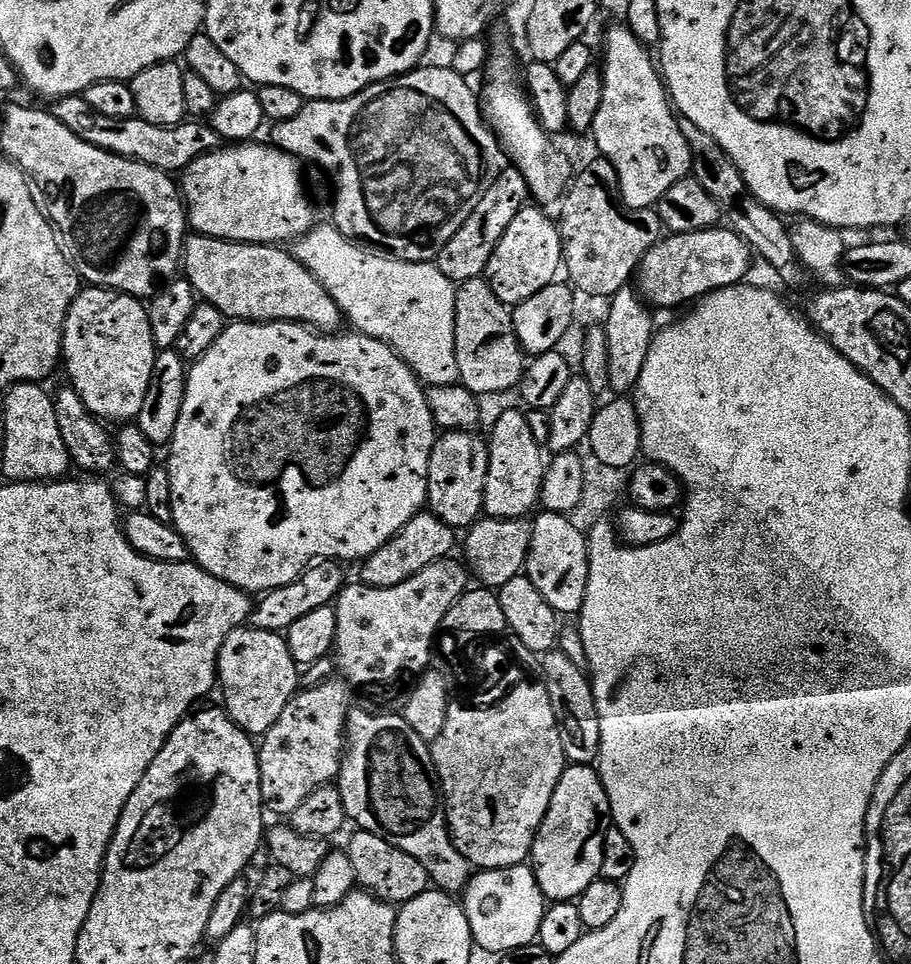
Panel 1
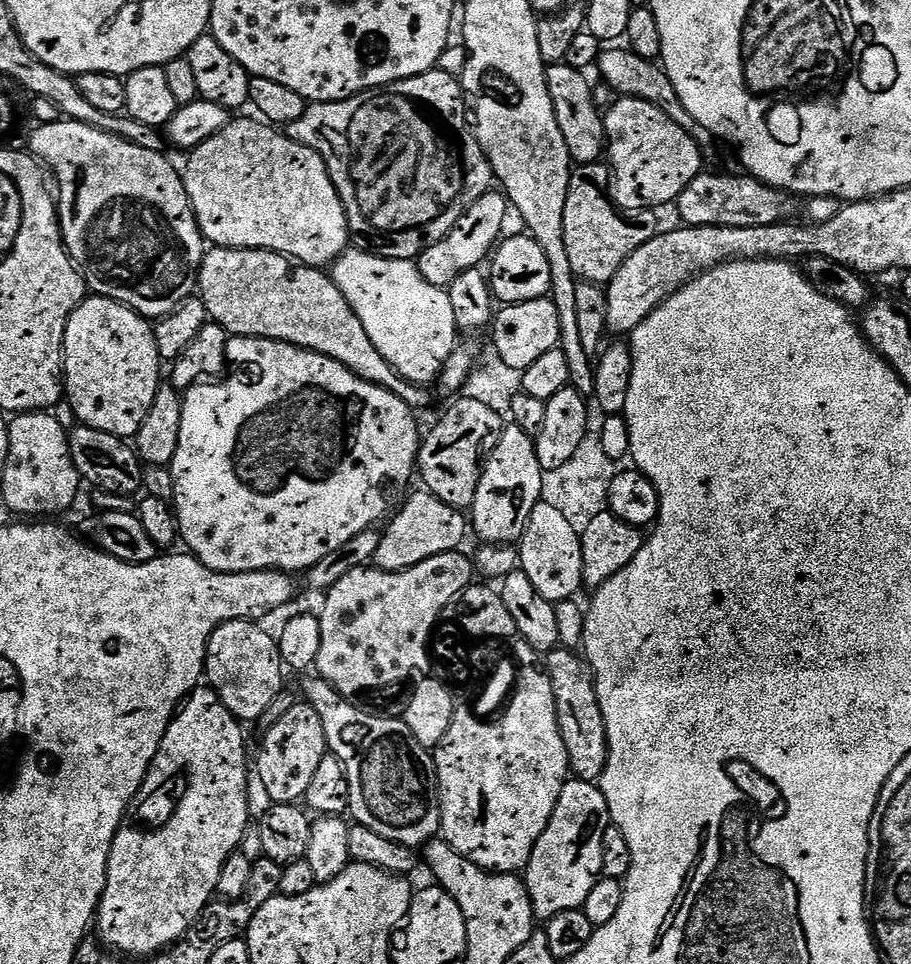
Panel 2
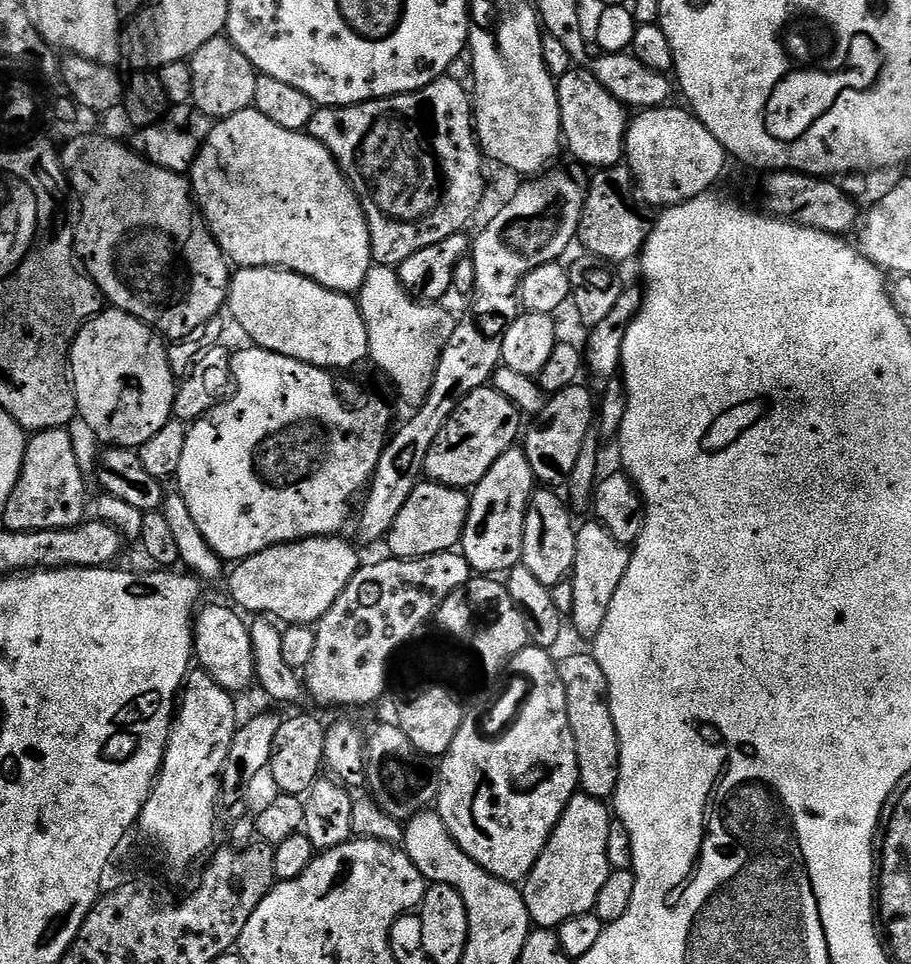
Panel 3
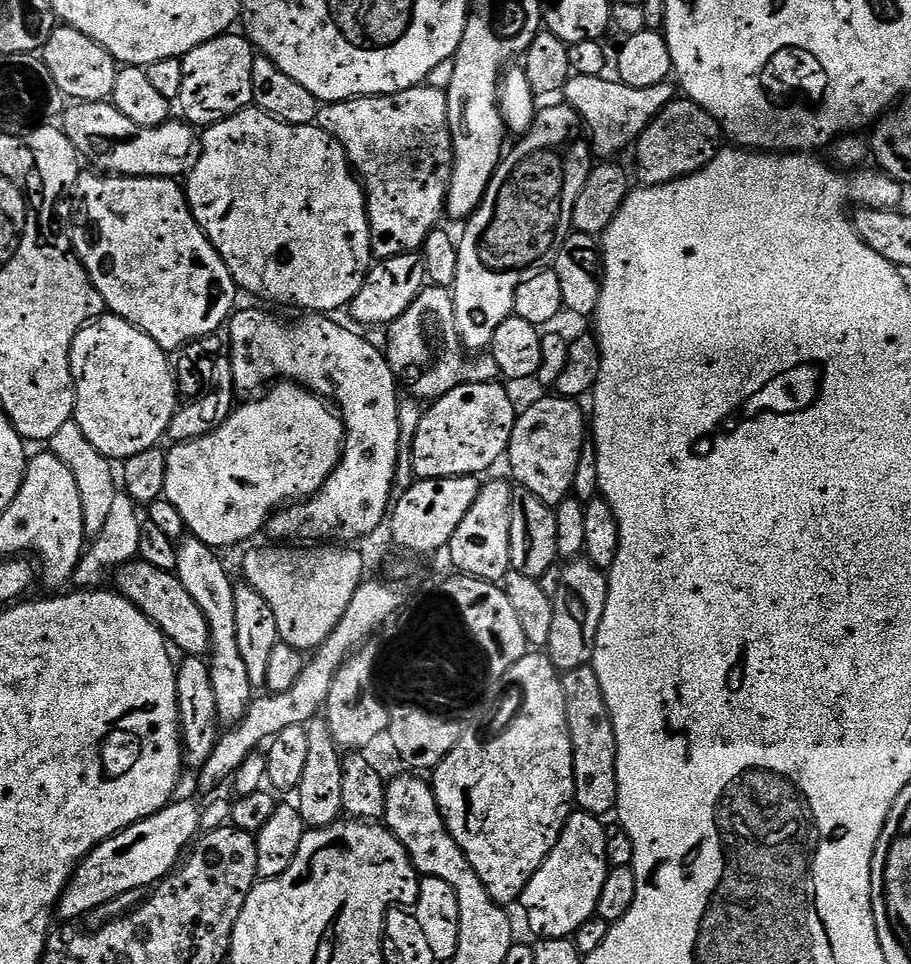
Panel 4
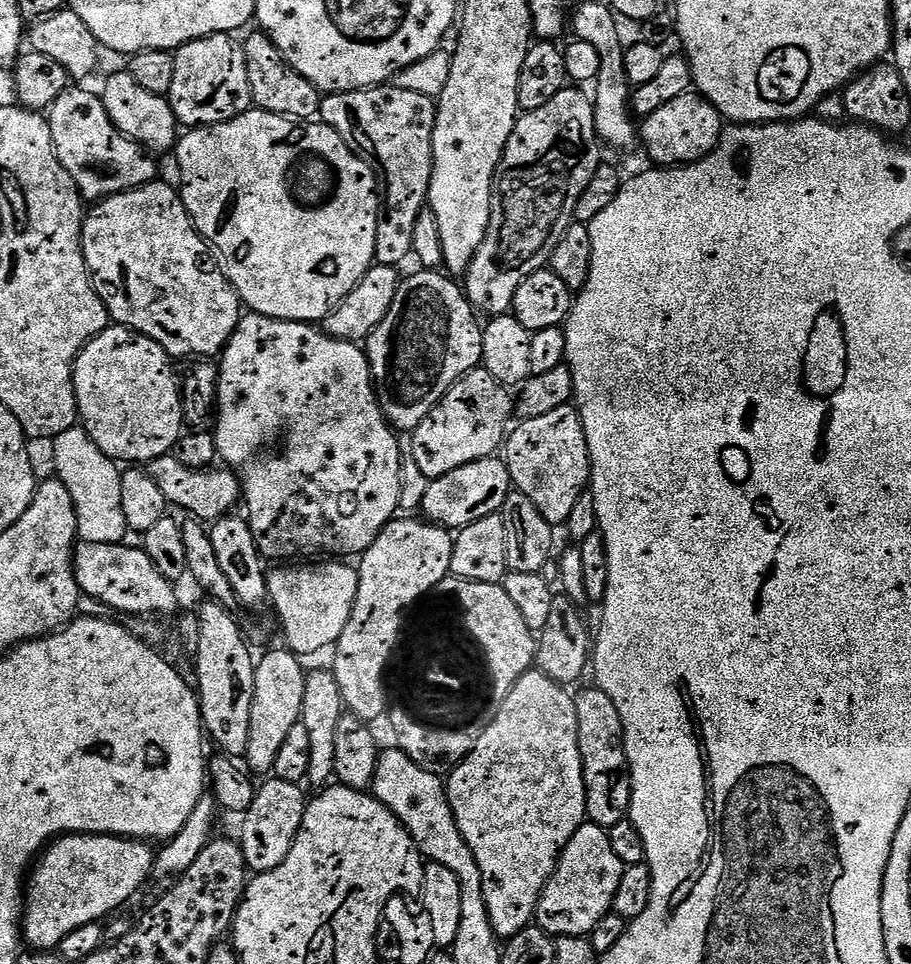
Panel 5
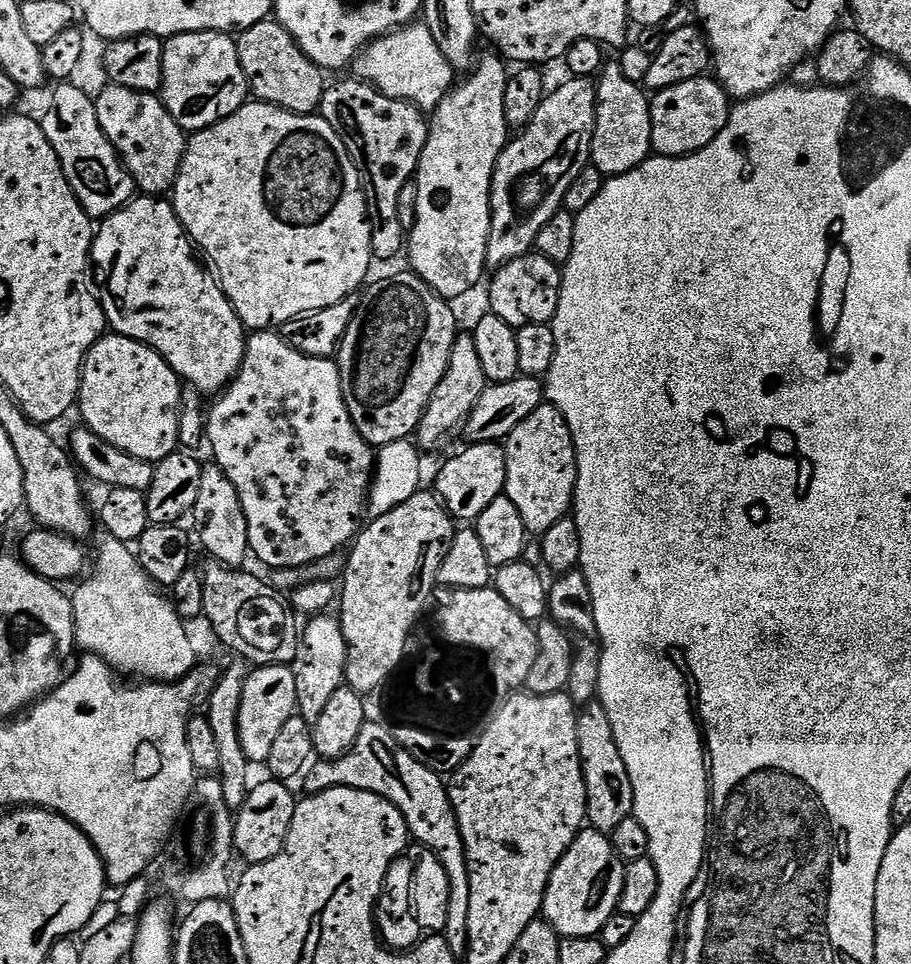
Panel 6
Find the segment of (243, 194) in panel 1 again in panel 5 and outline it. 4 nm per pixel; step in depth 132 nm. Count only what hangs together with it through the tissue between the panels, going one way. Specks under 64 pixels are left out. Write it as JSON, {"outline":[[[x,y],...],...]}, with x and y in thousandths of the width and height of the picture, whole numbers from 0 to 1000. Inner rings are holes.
{"outline":[[[286,112],[276,114],[243,129],[231,129],[203,136],[196,142],[191,155],[193,170],[198,173],[195,198],[204,218],[221,247],[233,258],[244,284],[255,295],[255,300],[263,306],[267,318],[282,328],[295,328],[302,332],[332,332],[351,334],[370,313],[380,309],[384,301],[408,277],[413,268],[413,230],[415,227],[415,183],[409,171],[387,160],[375,147],[366,133],[355,127],[330,127],[319,120],[306,120],[300,116],[289,116]]]}

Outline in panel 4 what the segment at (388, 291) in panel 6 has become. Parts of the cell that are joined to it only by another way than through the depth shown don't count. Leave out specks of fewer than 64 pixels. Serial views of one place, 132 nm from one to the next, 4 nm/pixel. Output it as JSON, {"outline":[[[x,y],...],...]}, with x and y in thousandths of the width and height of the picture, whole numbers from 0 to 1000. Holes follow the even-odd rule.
{"outline":[[[467,298],[446,326],[425,337],[424,344],[428,384],[435,389],[436,399],[442,406],[445,402],[447,410],[458,417],[473,417],[504,398],[538,398],[550,393],[547,380],[539,371],[515,371],[512,368],[503,351],[496,304],[491,299]]]}

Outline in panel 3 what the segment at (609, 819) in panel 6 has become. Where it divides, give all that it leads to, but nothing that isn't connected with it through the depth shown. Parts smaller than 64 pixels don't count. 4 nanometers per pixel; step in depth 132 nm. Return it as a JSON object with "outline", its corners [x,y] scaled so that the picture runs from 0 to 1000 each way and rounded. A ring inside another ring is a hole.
{"outline":[[[632,676],[629,680],[614,682],[610,694],[620,716],[621,745],[626,761],[630,766],[634,790],[636,821],[640,825],[651,826],[653,830],[671,831],[672,825],[676,823],[681,779],[674,747],[670,745],[667,713],[661,693],[656,691],[653,680],[640,680],[639,677]]]}

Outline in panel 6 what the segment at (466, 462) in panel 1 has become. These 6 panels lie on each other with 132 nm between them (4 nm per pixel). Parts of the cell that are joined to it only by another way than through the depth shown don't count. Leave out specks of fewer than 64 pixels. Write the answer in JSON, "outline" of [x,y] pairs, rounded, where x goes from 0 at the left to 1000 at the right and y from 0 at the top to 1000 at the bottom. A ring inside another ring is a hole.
{"outline":[[[516,346],[502,348],[494,376],[490,380],[490,388],[485,396],[481,396],[481,405],[476,405],[470,423],[461,435],[461,441],[457,443],[456,460],[467,470],[481,468],[486,463],[487,455],[514,436],[536,399],[536,393],[529,384],[529,374],[525,372],[525,362],[520,359],[520,351]]]}

